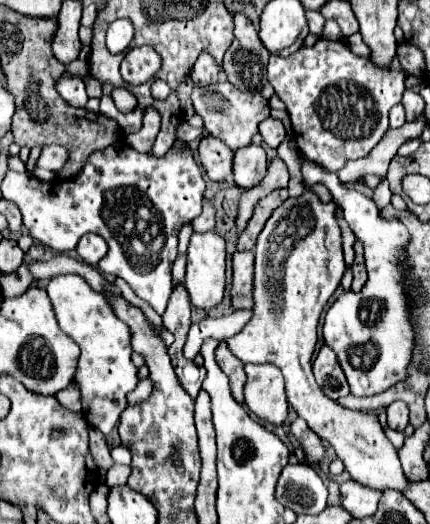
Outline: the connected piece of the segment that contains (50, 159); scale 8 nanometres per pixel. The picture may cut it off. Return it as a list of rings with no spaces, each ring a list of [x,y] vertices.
[[[45,146],[41,150],[41,156],[37,160],[37,166],[47,168],[51,172],[57,172],[63,168],[63,164],[67,162],[67,150],[61,146]]]

